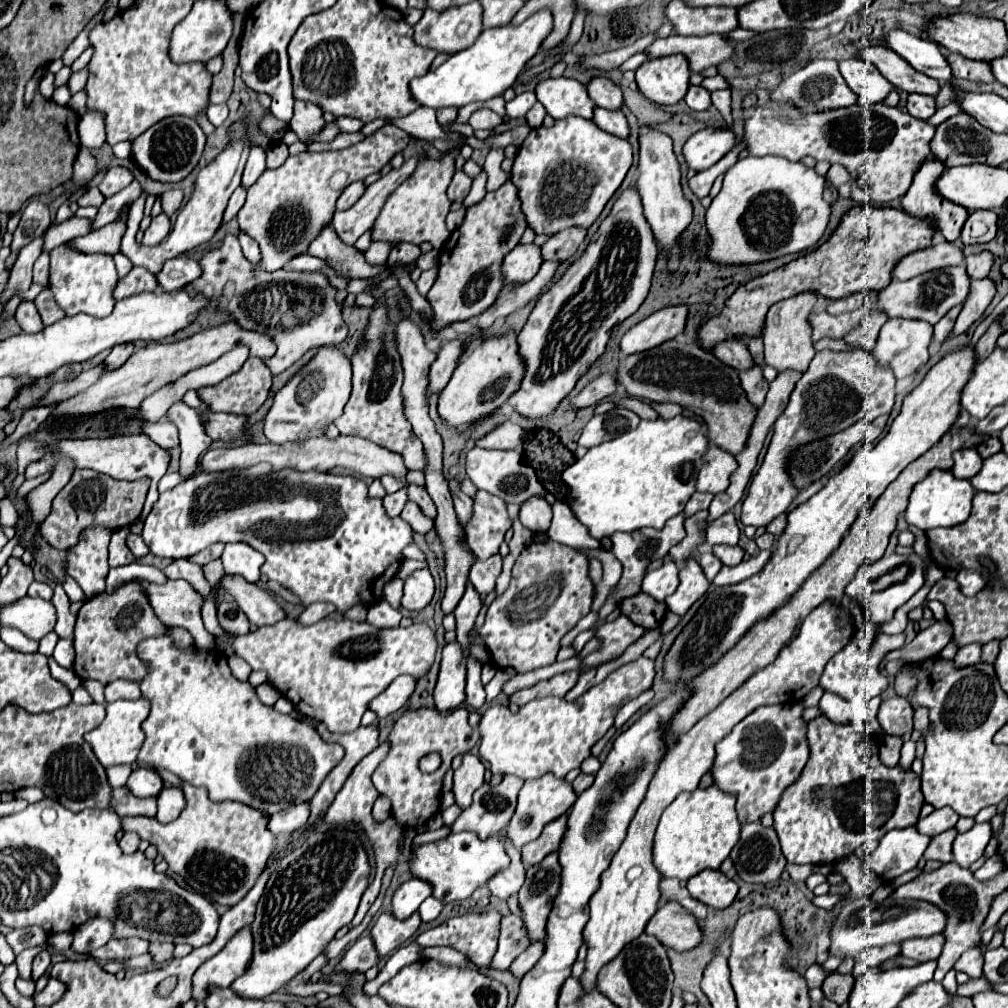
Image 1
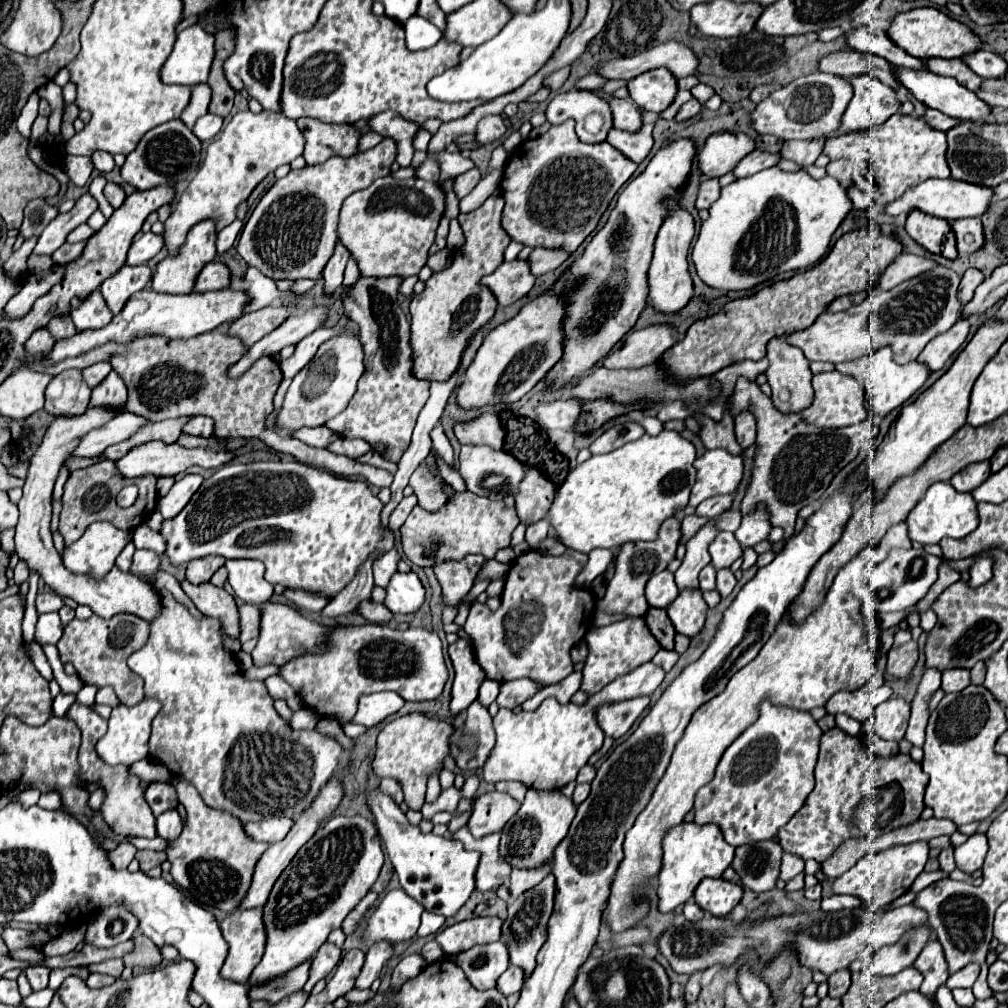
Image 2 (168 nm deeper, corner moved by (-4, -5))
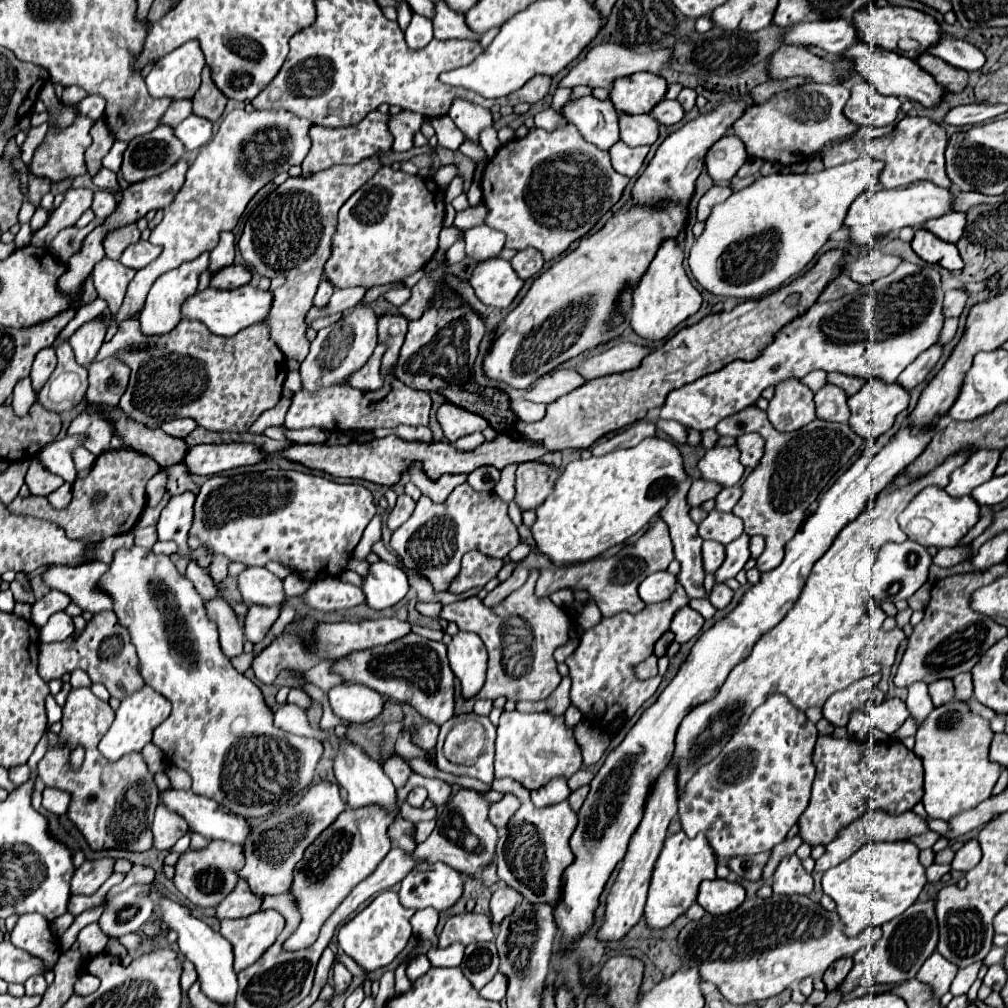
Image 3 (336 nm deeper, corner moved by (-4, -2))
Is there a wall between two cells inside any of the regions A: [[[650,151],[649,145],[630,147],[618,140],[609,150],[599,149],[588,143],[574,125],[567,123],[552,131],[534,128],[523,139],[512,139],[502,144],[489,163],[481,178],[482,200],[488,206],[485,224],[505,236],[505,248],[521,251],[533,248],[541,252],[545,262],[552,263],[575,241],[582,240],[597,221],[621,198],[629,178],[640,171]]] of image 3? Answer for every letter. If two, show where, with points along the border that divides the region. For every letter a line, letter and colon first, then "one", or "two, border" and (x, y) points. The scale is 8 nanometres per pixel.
A: two, border (609, 150), (608, 156), (612, 166), (621, 174), (629, 177)

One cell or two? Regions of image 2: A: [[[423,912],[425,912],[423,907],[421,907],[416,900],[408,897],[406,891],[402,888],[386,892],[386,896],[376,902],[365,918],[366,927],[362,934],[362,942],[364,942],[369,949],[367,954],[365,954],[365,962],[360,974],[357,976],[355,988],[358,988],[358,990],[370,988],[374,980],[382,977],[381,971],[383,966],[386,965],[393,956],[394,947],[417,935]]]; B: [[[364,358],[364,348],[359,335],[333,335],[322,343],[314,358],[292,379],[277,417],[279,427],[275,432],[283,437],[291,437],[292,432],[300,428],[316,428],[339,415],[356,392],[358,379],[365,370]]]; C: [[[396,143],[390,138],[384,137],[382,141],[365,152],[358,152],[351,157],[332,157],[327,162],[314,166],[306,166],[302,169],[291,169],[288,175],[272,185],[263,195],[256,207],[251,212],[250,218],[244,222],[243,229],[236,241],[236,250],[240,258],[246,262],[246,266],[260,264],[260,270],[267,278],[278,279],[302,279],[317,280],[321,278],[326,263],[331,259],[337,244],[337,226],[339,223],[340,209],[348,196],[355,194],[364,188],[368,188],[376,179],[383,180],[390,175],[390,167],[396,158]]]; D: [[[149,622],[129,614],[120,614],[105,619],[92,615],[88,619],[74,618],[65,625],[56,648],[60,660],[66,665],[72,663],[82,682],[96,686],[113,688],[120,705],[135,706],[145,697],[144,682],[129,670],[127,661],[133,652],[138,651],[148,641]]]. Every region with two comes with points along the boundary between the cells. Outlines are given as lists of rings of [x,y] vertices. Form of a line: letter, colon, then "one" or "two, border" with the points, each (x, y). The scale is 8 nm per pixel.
A: two, border (368, 947), (376, 942), (384, 942), (388, 946), (393, 947)
B: one
C: one
D: one

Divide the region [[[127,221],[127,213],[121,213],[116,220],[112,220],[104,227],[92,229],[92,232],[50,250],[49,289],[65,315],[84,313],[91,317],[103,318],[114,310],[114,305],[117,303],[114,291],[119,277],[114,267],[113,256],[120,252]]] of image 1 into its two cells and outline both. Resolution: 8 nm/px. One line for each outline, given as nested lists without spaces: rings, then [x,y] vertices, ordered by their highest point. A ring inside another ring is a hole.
[[[121,213],[116,220],[112,220],[111,223],[107,223],[99,229],[92,229],[92,232],[84,236],[76,237],[71,244],[82,252],[109,253],[114,256],[120,252],[122,237],[127,229],[127,221],[127,213]]]
[[[71,242],[63,243],[49,252],[49,289],[53,299],[67,316],[79,313],[103,318],[114,310],[117,300],[114,291],[119,277],[113,256],[109,253],[87,253],[75,248]]]

